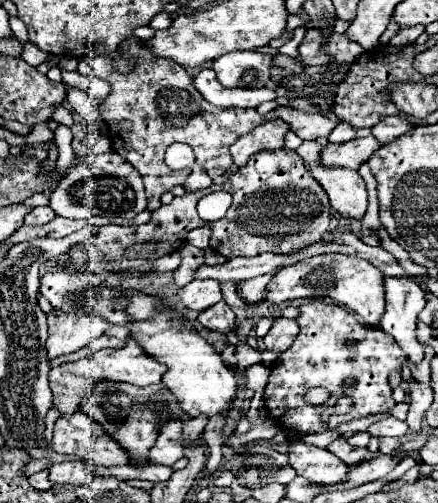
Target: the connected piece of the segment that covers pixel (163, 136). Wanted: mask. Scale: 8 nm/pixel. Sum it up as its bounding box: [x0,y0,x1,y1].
[79,37,337,211]

